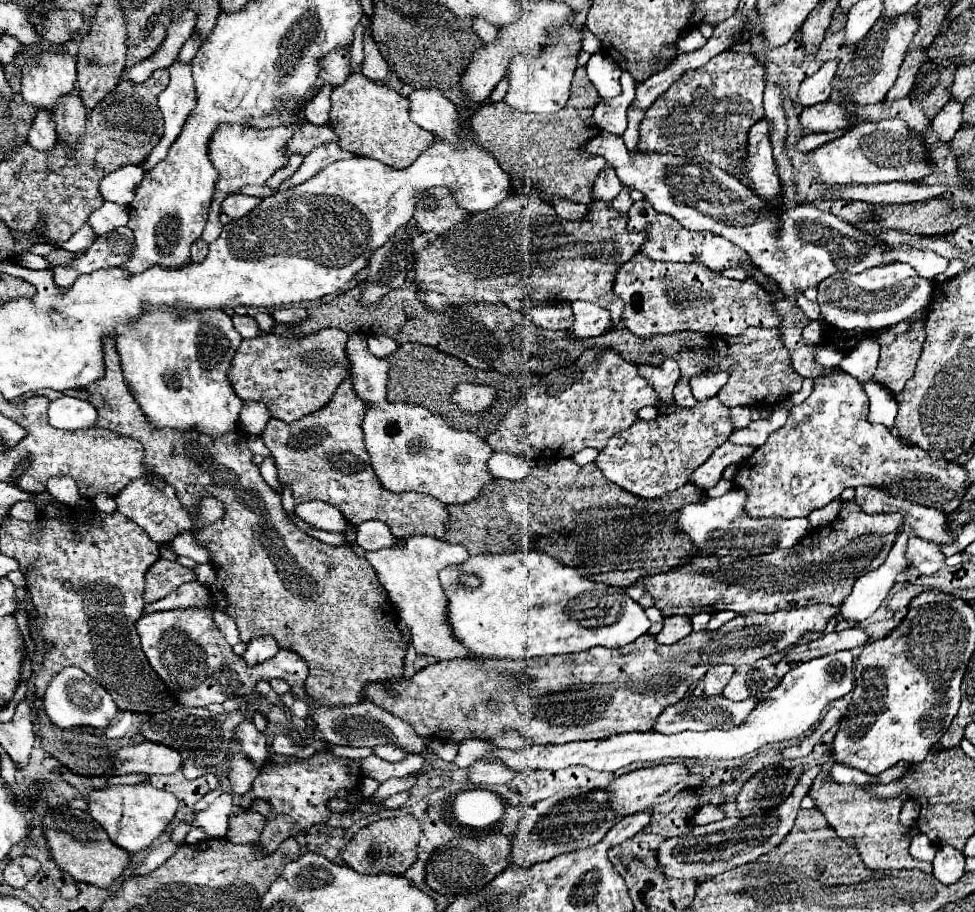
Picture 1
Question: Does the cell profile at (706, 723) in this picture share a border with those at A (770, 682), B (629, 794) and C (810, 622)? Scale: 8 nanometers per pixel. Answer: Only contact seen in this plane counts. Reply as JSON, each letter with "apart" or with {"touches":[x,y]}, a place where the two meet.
{"A":{"touches":[740,700]},"B":"apart","C":{"touches":[666,708]}}

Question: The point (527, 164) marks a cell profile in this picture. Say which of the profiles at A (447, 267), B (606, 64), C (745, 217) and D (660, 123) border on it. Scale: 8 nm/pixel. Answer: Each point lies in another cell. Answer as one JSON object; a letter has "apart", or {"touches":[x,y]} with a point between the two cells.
{"A":{"touches":[540,199]},"B":{"touches":[592,82]},"C":{"touches":[593,153]},"D":"apart"}

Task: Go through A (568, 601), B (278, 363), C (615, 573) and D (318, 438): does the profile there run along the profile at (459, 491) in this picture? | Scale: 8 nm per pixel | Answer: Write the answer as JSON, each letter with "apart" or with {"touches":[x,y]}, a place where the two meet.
{"A":"apart","B":{"touches":[346,354]},"C":{"touches":[474,498]},"D":{"touches":[369,455]}}

